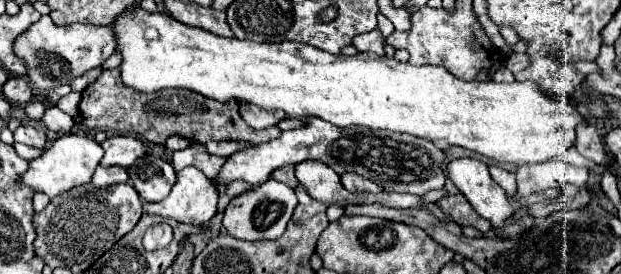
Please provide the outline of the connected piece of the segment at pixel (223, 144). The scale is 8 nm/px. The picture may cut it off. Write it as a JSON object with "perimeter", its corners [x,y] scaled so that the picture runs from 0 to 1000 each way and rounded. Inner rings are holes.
{"perimeter":[[[343,515],[343,522],[333,522],[330,536],[333,536],[333,551],[337,551],[340,566],[369,573],[369,566],[375,566],[378,551],[388,551],[388,544],[401,536],[401,529],[407,529],[407,522],[401,522],[401,515],[395,515],[395,522],[382,522],[382,515]]]}

